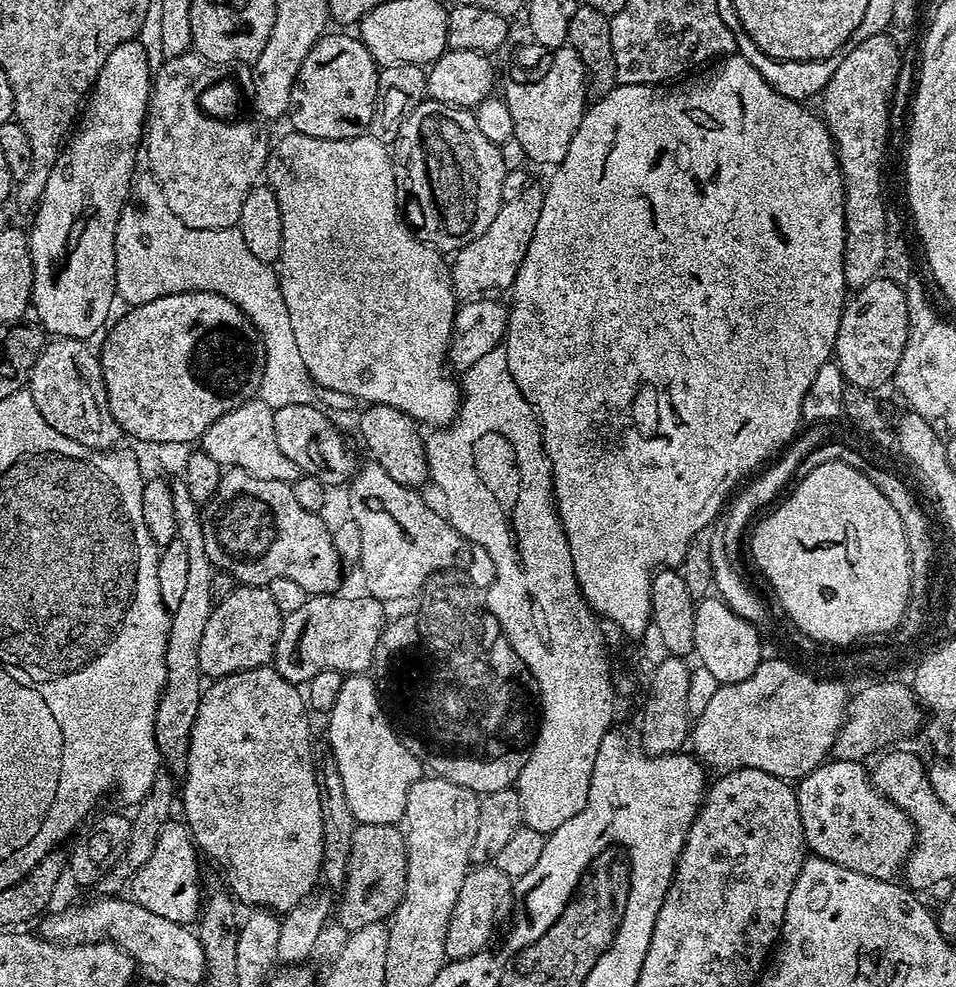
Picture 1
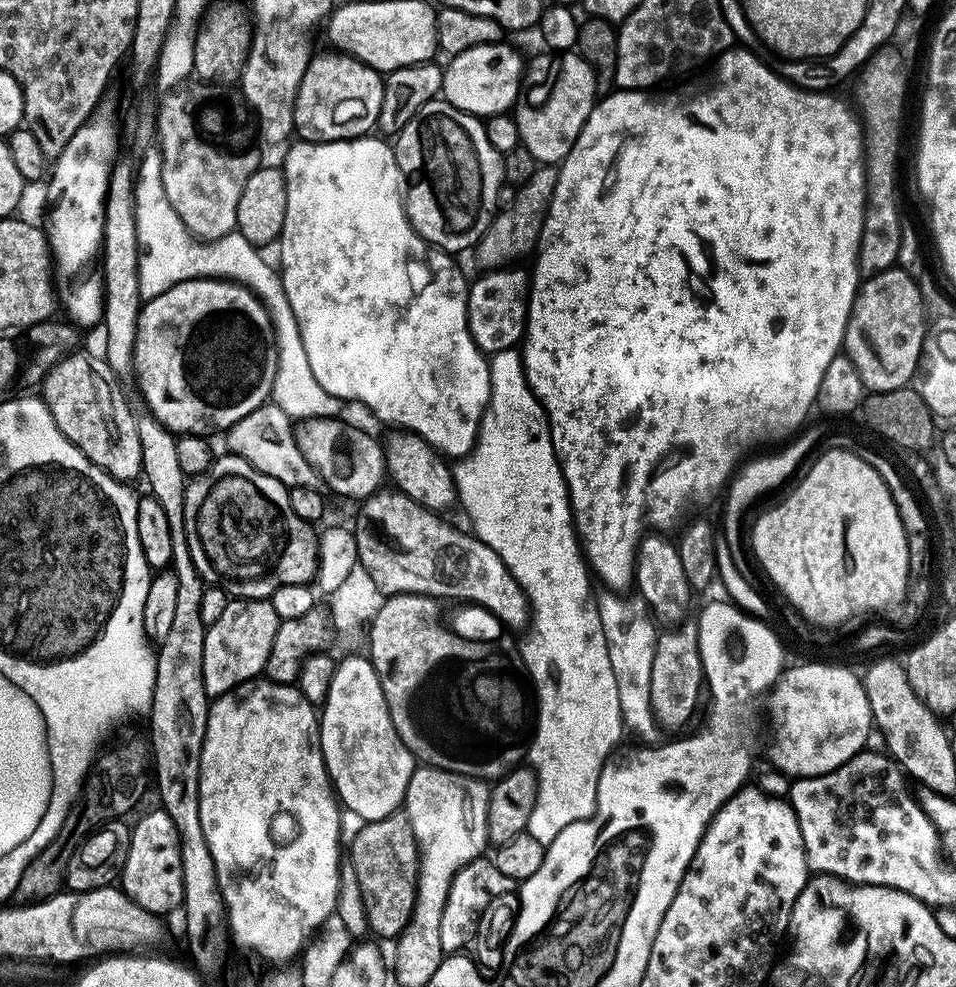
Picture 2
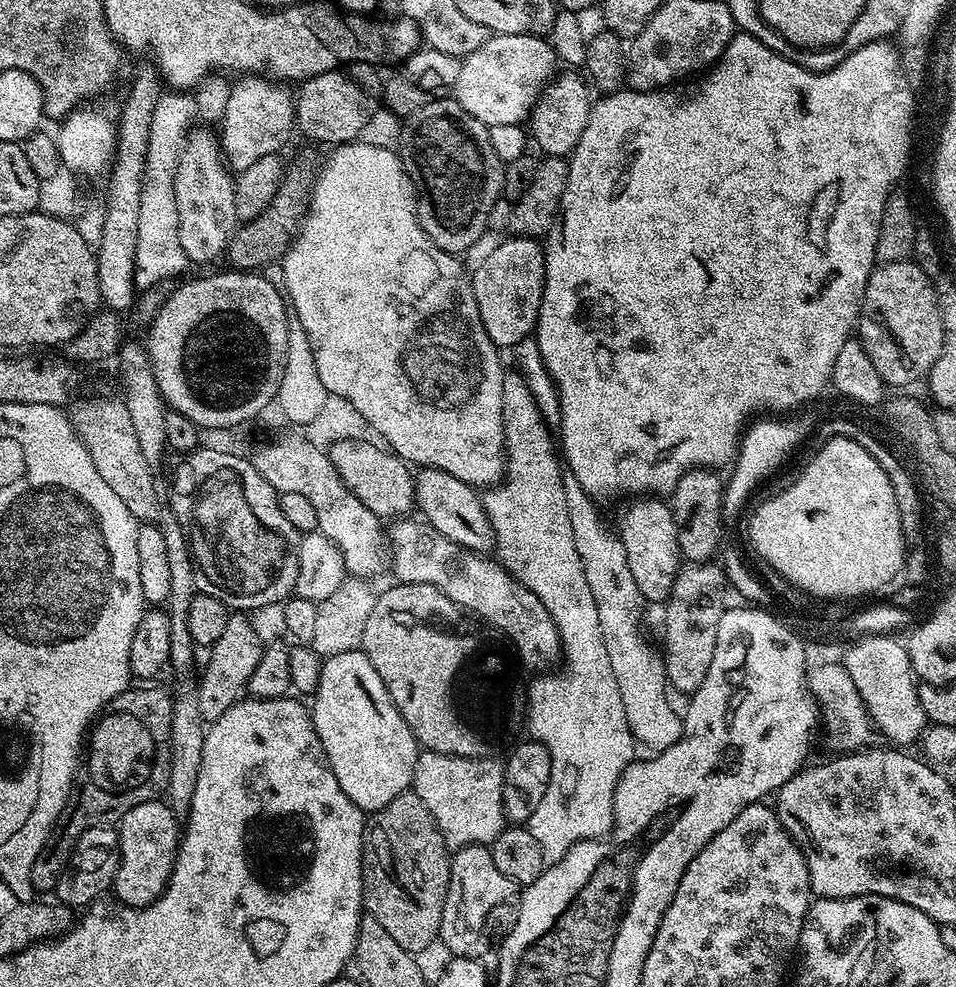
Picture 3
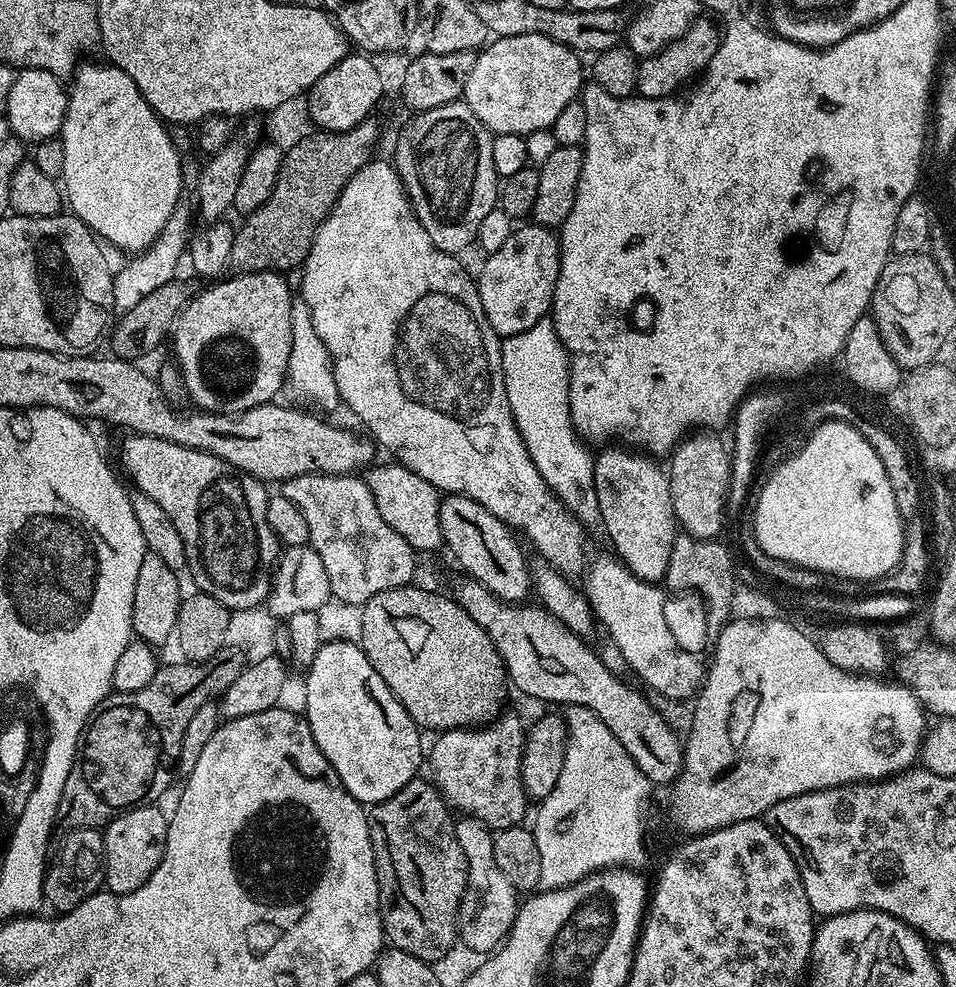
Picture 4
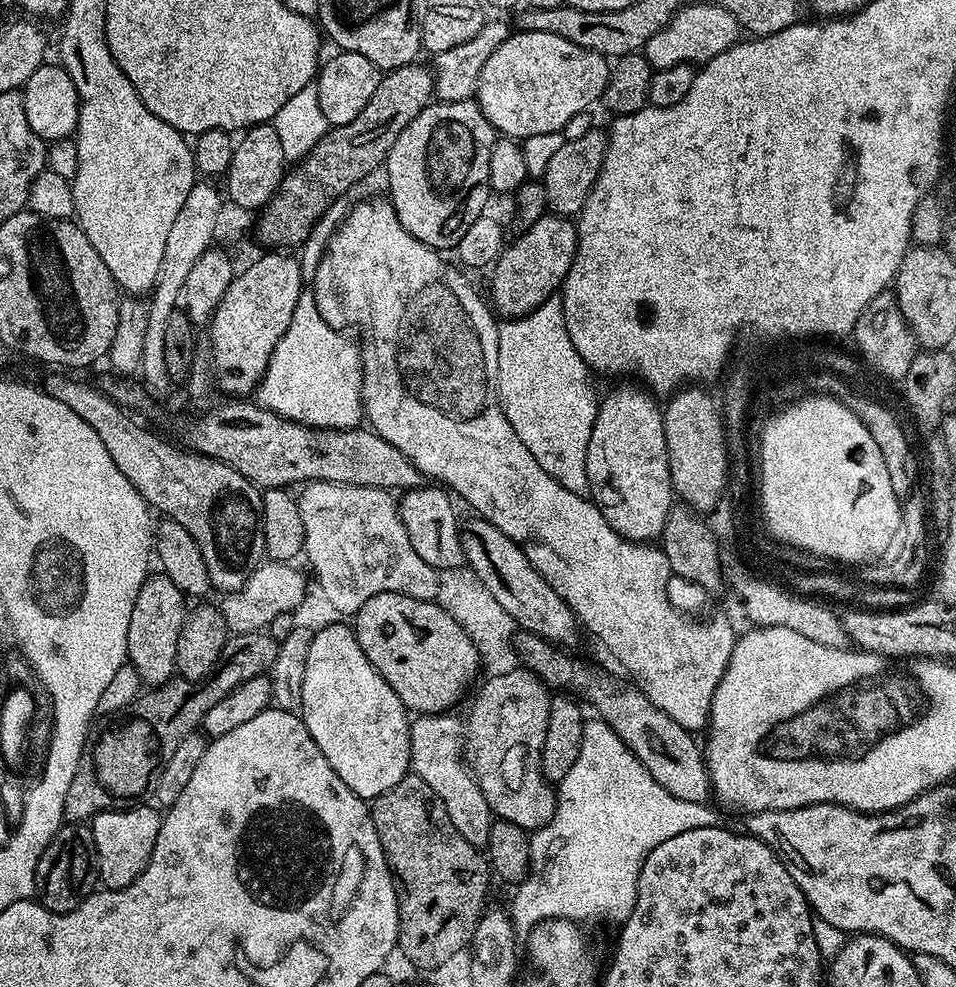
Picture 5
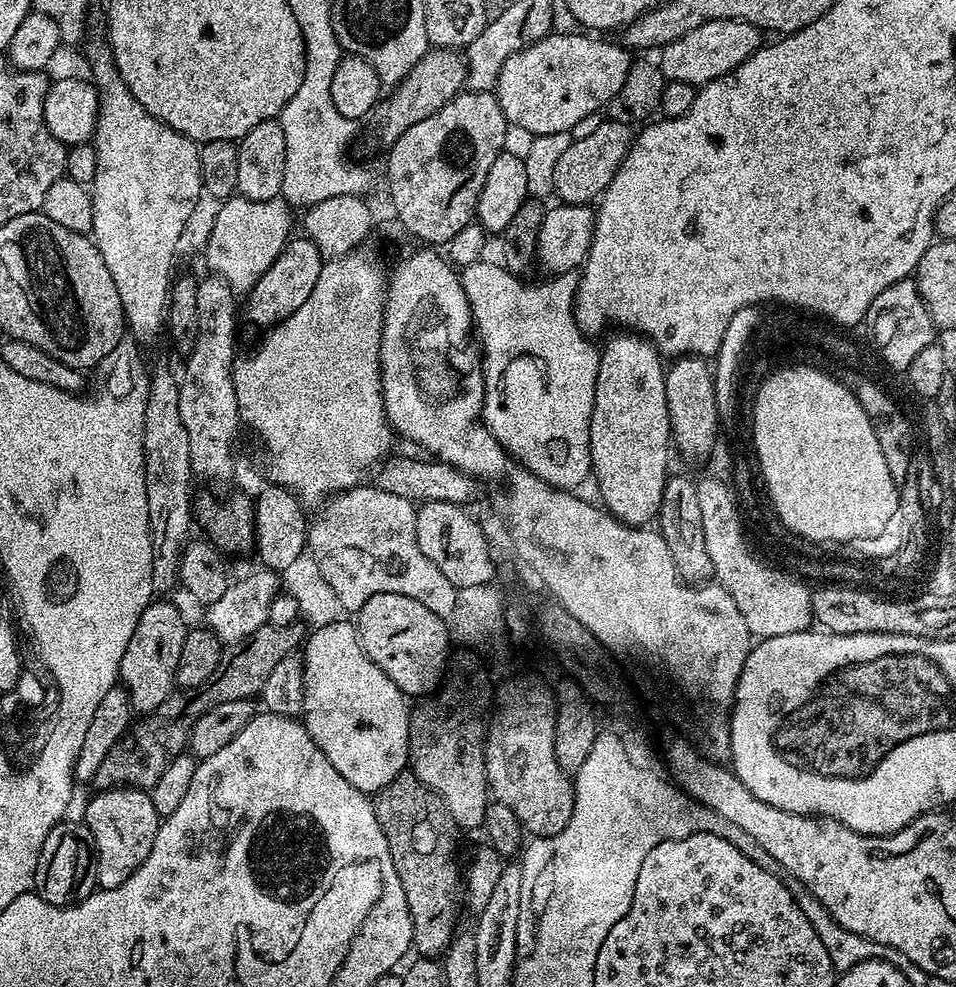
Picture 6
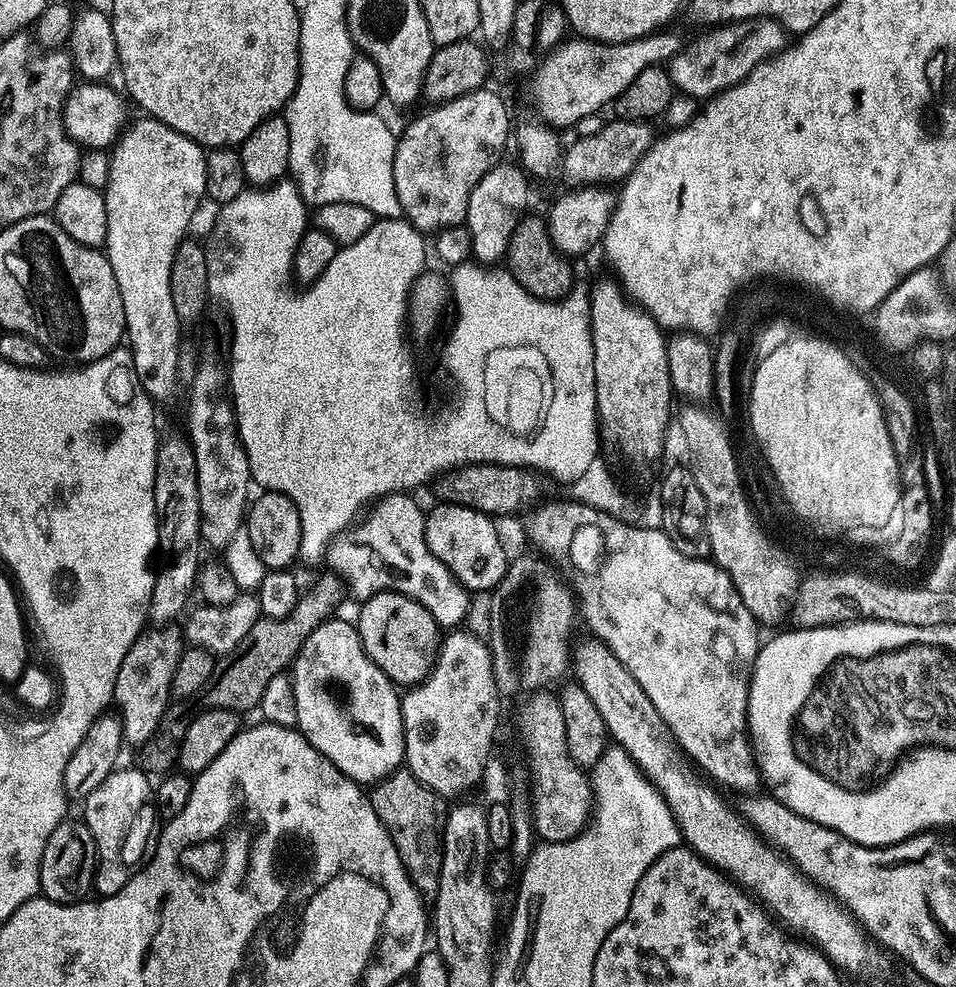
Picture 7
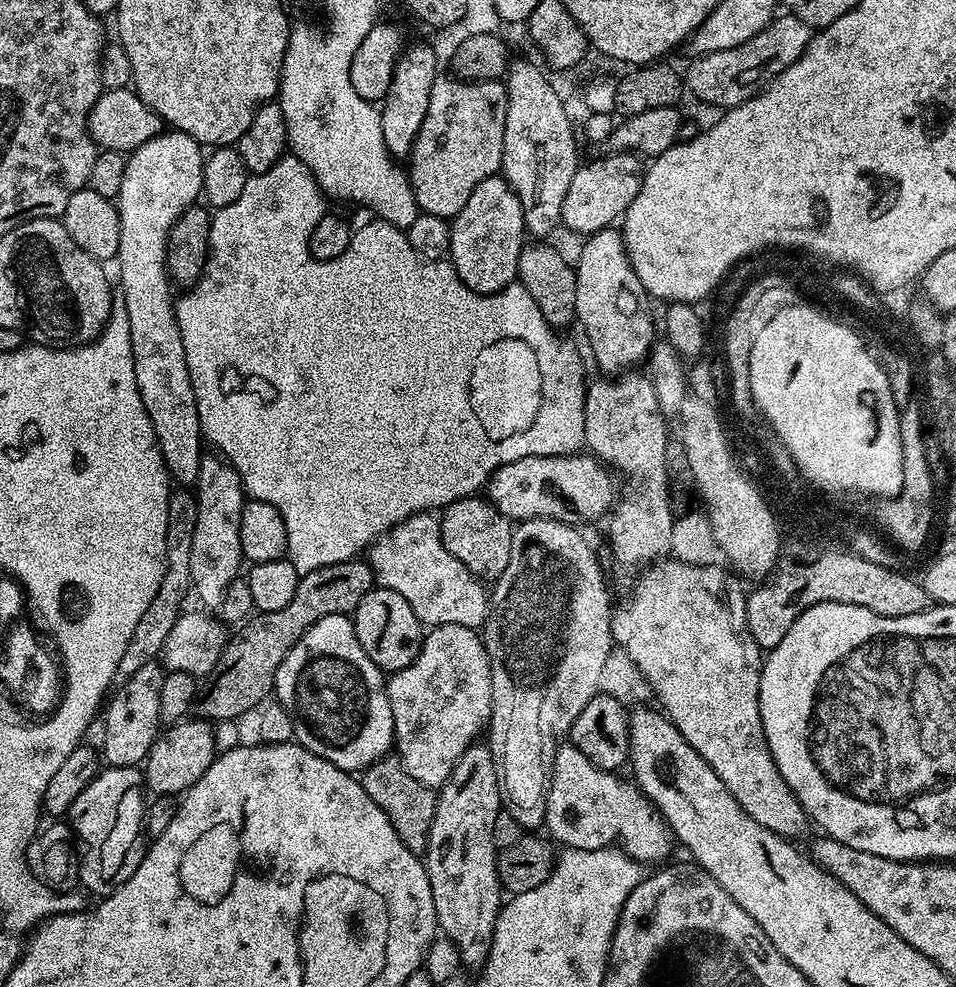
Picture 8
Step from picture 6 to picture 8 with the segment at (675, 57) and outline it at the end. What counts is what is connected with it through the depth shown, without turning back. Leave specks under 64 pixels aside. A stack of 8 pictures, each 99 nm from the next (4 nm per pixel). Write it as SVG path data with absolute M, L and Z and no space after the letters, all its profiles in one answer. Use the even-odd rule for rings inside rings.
M791 14L777 15L772 23L742 46L734 50L718 50L714 54L695 57L686 72L687 91L693 92L704 104L713 104L719 110L737 108L752 96L758 95L786 66L790 66L806 50L814 30L802 18Z

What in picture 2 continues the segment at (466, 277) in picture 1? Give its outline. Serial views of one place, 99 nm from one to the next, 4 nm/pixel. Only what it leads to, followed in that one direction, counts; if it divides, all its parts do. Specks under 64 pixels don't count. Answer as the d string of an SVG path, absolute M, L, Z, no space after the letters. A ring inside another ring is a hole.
M552 166L537 167L536 173L528 179L527 184L517 191L511 205L501 208L492 217L490 226L484 231L480 243L475 245L476 260L481 264L481 269L495 270L508 265L519 256L524 256L533 251L536 243L540 241L540 227L544 224L544 217L552 201L554 186L556 185L557 169Z

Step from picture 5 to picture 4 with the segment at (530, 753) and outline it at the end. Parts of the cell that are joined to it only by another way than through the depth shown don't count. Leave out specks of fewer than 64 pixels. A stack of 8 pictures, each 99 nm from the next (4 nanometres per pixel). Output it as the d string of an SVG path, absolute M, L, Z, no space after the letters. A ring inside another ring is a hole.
M501 714L487 726L475 730L456 729L439 733L432 744L432 749L426 752L426 772L436 789L444 798L449 809L460 814L476 817L493 830L514 828L525 823L524 811L530 807L530 801L524 794L522 778L520 777L520 759L524 753L525 725L520 725L516 716Z

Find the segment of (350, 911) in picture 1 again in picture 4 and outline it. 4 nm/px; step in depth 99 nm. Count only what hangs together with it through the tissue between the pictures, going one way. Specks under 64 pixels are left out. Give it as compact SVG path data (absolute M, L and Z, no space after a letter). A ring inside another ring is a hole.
M417 778L406 782L398 794L371 805L368 829L376 855L380 917L387 943L419 960L435 962L457 943L456 915L468 885L468 859L462 854L462 846L458 846L453 813L431 779Z

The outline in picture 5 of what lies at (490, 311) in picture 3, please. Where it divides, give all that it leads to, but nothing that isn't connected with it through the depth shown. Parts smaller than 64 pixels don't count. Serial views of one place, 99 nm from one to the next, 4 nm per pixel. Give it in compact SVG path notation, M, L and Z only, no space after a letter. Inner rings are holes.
M545 214L542 218L538 218L538 222L534 222L534 226L530 226L530 230L526 230L525 232L521 233L517 238L516 241L509 243L507 247L504 248L503 252L499 256L499 259L496 260L494 267L491 269L492 273L492 300L490 296L490 304L493 309L501 317L504 318L515 318L518 316L529 316L533 310L535 310L538 306L542 306L547 302L547 300L553 299L561 291L564 279L566 278L566 274L570 270L570 266L574 262L574 254L576 253L576 241L578 237L576 235L576 225L573 223L571 219L557 216L555 214Z

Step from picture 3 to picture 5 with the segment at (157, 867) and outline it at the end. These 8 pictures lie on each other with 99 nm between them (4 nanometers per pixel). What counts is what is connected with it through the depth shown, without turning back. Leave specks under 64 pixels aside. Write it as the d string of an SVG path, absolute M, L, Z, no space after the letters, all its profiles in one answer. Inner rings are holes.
M129 806L123 810L100 812L90 821L96 857L100 867L99 883L105 889L130 886L146 870L158 842L158 830L162 819L155 807Z

